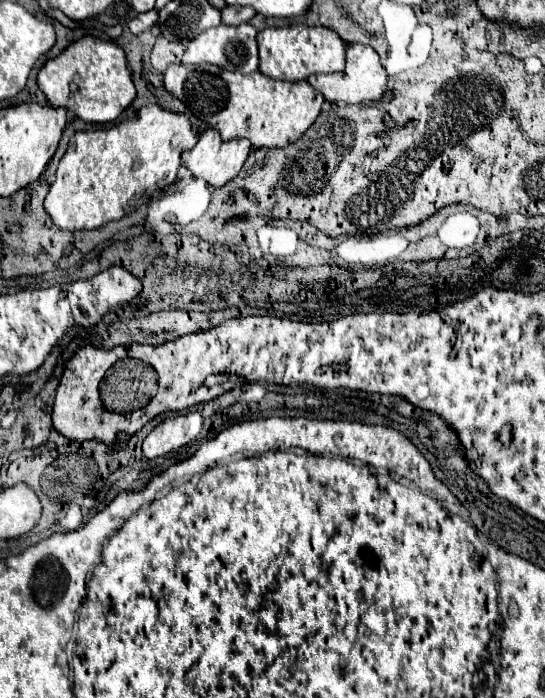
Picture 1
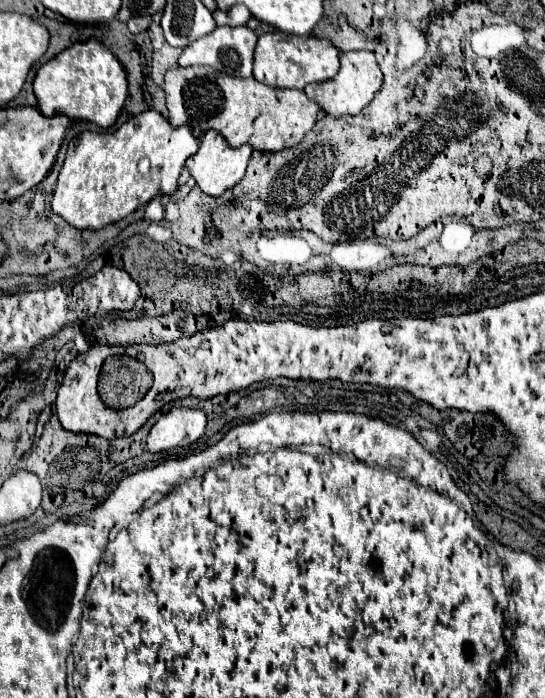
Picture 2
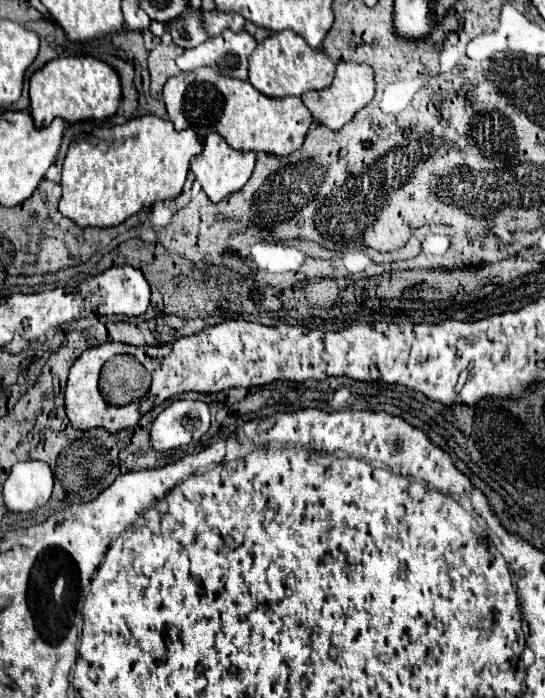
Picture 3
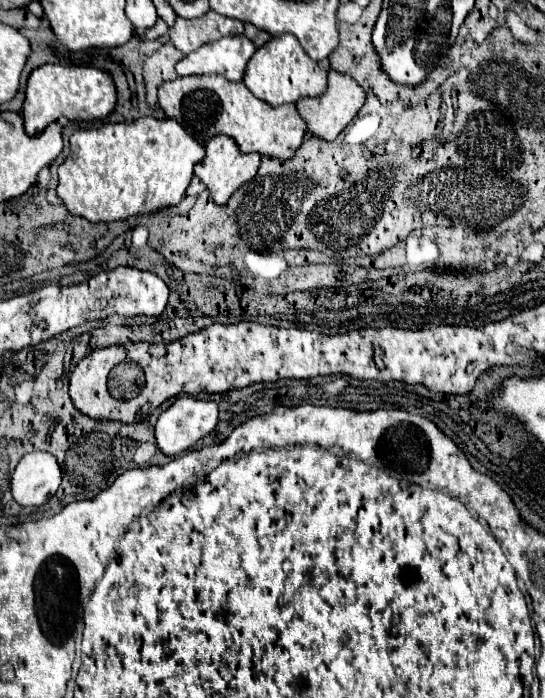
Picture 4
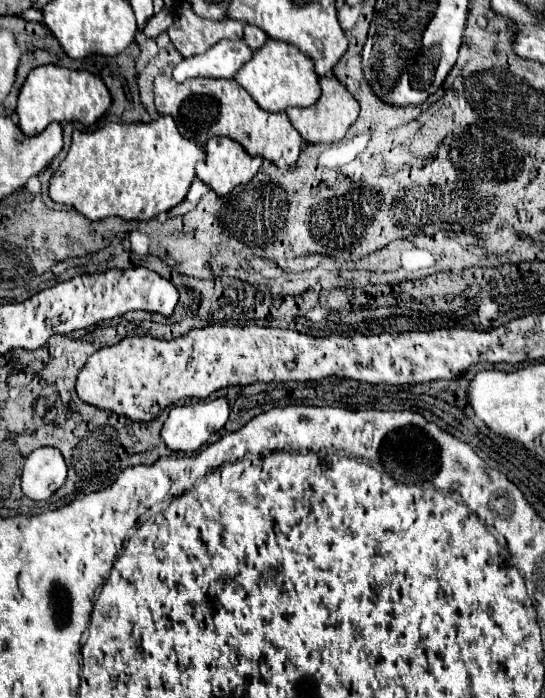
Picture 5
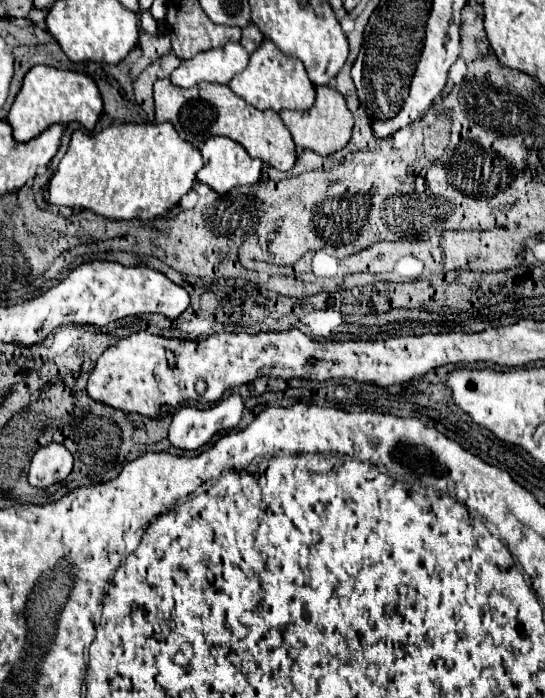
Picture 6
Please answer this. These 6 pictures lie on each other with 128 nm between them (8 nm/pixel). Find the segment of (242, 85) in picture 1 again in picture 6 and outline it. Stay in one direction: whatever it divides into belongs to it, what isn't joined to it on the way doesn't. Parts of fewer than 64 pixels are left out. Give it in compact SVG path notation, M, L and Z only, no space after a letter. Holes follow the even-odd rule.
M168 78L156 80L154 84L156 102L156 124L172 122L176 132L194 146L200 146L210 136L226 136L242 144L252 158L260 158L280 172L288 172L296 162L296 146L290 138L288 128L274 110L258 110L236 94L228 86L202 82L192 88L178 88Z

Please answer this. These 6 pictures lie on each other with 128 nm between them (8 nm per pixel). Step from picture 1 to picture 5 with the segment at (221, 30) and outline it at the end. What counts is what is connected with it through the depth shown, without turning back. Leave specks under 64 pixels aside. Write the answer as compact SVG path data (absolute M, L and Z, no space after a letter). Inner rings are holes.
M220 40L204 54L184 58L174 68L174 80L184 82L188 78L232 78L250 58L252 50L244 40Z

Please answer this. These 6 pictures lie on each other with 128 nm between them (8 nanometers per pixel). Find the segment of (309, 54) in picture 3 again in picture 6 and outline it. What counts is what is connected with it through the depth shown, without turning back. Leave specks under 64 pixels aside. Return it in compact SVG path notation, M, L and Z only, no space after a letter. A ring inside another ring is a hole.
M264 38L256 52L250 54L250 64L236 74L228 86L236 96L258 110L308 110L314 104L314 84L308 80L304 64L280 52L278 46L268 38Z

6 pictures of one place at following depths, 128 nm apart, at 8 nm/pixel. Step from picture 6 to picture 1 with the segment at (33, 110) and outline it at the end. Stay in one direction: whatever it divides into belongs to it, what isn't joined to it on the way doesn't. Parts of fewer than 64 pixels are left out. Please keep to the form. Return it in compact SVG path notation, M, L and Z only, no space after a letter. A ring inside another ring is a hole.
M96 36L76 40L62 54L48 60L38 72L38 86L50 106L62 106L84 122L94 124L114 122L136 96L124 50L114 42L106 42Z

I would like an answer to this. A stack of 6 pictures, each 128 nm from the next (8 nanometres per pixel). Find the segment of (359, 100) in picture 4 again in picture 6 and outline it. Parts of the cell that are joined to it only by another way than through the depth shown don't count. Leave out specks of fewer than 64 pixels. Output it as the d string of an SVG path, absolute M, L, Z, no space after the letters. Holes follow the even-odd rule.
M320 86L320 92L316 92L316 102L310 110L306 110L306 112L282 110L280 118L284 120L286 128L292 134L294 144L300 150L312 150L320 156L330 156L330 154L342 150L348 144L350 134L352 134L352 126L354 126L354 120L352 120L350 110L346 108L344 96L332 86Z

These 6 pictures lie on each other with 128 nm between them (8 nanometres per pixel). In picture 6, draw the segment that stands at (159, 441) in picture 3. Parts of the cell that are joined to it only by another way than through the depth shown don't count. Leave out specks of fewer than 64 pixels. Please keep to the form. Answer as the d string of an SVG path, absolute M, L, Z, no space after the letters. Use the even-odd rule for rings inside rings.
M232 394L206 410L190 406L180 408L172 418L168 440L182 450L198 450L208 444L214 434L236 428L242 412L244 400L238 394Z

